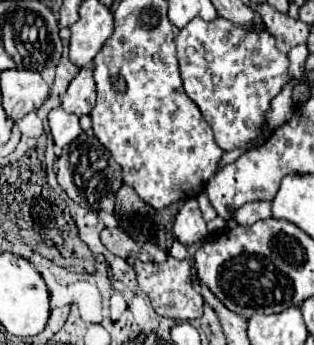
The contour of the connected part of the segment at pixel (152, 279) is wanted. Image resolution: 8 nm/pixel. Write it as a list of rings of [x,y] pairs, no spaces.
[[[168,257],[164,263],[142,263],[136,259],[134,269],[136,269],[140,291],[150,297],[152,307],[158,315],[170,317],[174,321],[190,321],[190,319],[202,317],[204,299],[198,291],[194,291],[190,283],[190,261],[188,259],[178,261],[174,257]]]

